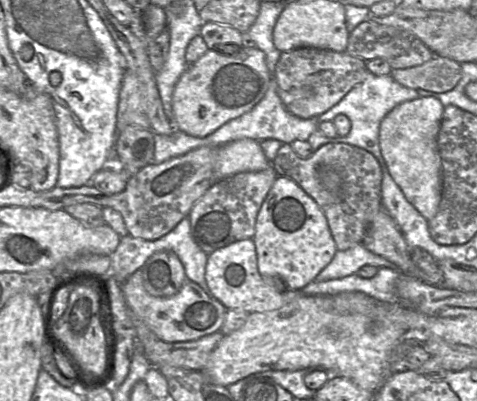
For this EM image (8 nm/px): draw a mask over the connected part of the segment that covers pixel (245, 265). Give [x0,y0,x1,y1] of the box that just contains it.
[205,239,304,314]

